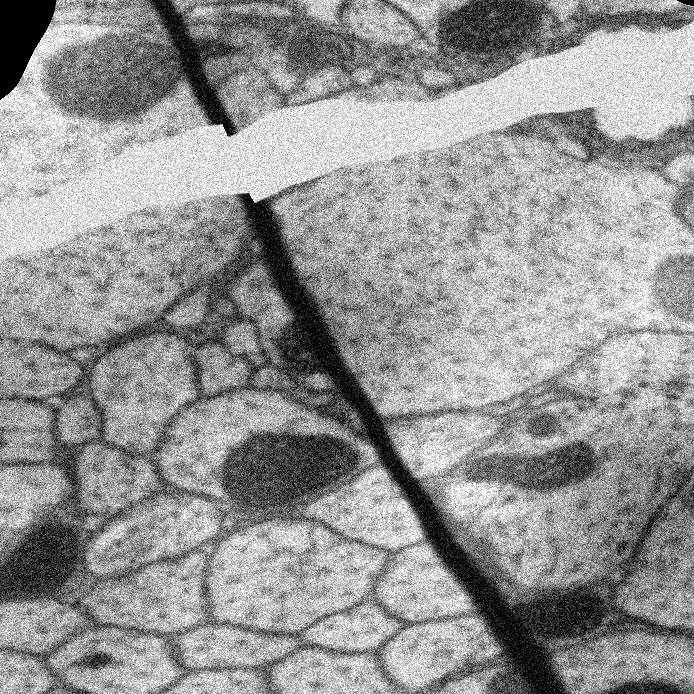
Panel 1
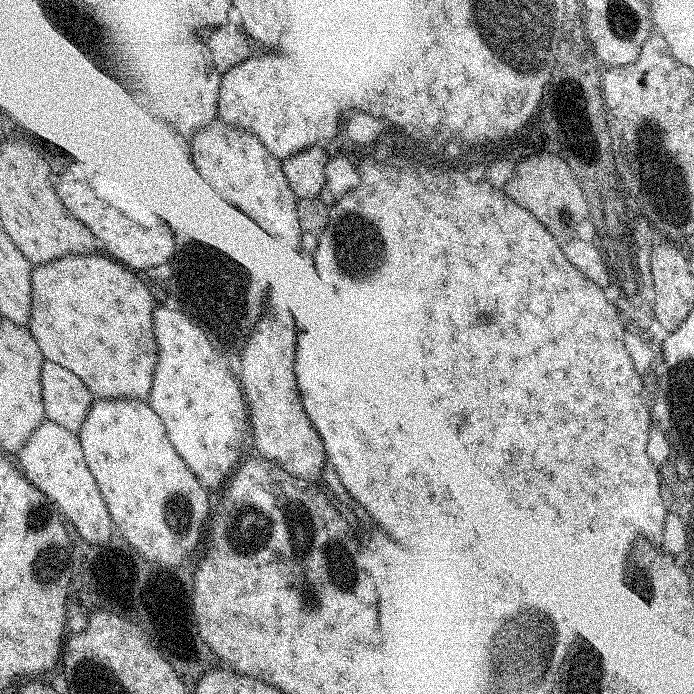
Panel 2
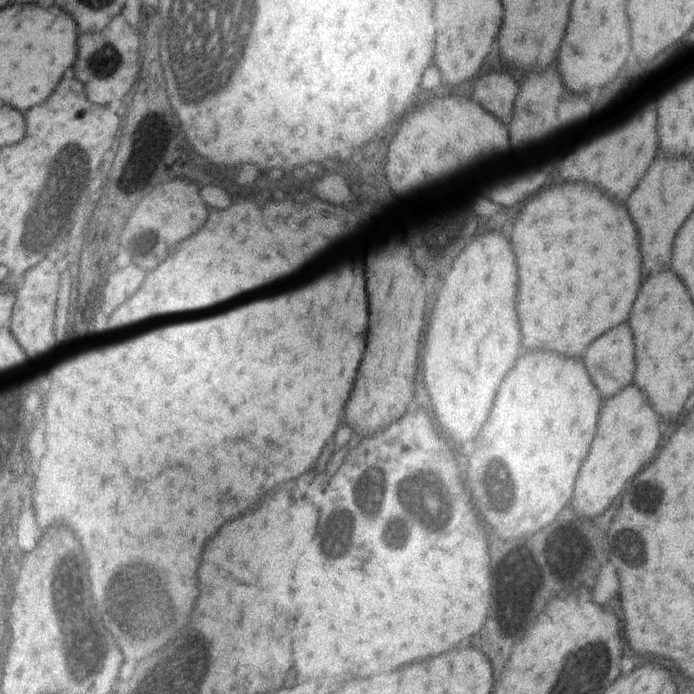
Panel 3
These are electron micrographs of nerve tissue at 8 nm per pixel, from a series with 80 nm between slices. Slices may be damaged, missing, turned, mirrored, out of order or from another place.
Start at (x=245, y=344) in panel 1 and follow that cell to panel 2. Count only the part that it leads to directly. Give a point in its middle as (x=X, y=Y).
(x=341, y=176)

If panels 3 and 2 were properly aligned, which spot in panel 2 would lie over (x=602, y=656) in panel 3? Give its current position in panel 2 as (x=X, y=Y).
(x=82, y=667)

